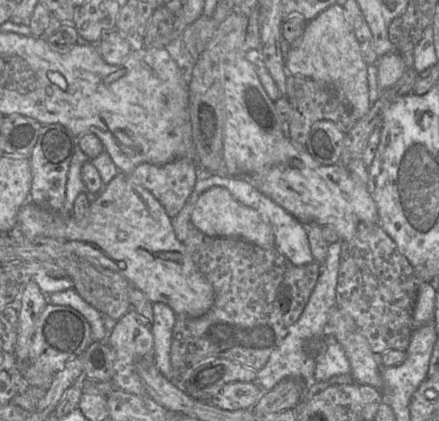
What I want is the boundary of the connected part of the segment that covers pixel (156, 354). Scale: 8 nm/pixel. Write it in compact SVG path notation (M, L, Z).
M154 302L153 312L154 320L151 327L154 340L153 358L164 377L175 385L170 351L177 315L169 305L163 302Z

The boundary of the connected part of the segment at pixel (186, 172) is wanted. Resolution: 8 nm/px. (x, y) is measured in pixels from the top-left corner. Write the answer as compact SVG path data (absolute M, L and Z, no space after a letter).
M180 158L162 165L142 163L127 175L150 191L173 218L191 195L198 180L198 168L193 159Z

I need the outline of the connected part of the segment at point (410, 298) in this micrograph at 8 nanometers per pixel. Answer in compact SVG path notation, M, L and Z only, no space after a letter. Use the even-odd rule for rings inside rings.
M361 223L351 240L342 241L336 306L354 319L374 354L407 350L419 284L414 268L379 223Z

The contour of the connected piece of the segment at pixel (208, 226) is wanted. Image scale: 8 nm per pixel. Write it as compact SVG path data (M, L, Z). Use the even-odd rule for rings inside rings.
M214 186L199 196L191 214L191 222L211 237L241 238L265 249L275 247L275 237L269 222L255 209L235 200L223 187Z

